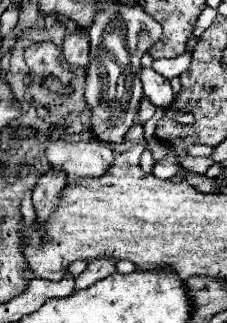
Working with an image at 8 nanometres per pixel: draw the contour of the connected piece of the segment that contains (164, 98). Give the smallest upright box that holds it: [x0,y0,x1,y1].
[142,68,176,110]

